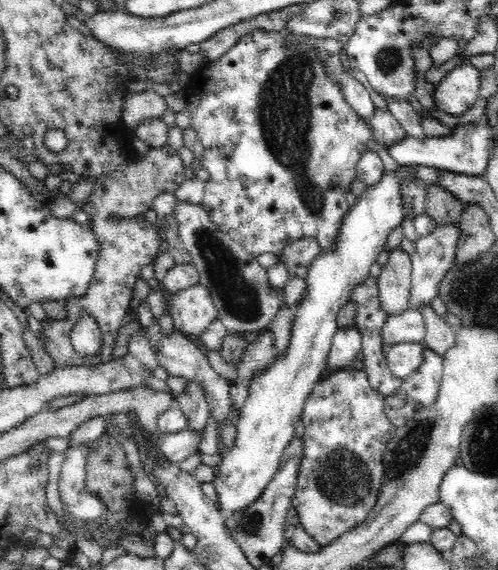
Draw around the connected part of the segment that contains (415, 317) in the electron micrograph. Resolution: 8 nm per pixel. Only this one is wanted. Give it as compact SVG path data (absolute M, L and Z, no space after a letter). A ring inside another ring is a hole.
M409 309L400 315L389 316L382 337L383 342L390 346L397 343L423 344L426 337L423 315L417 309Z

